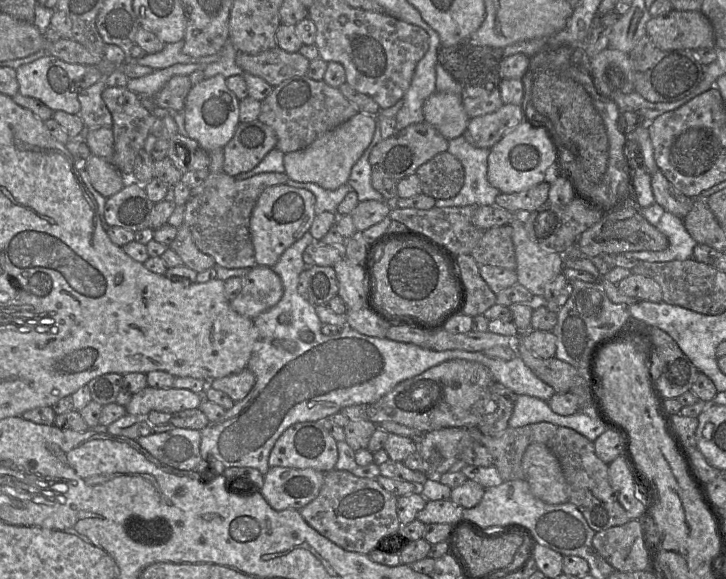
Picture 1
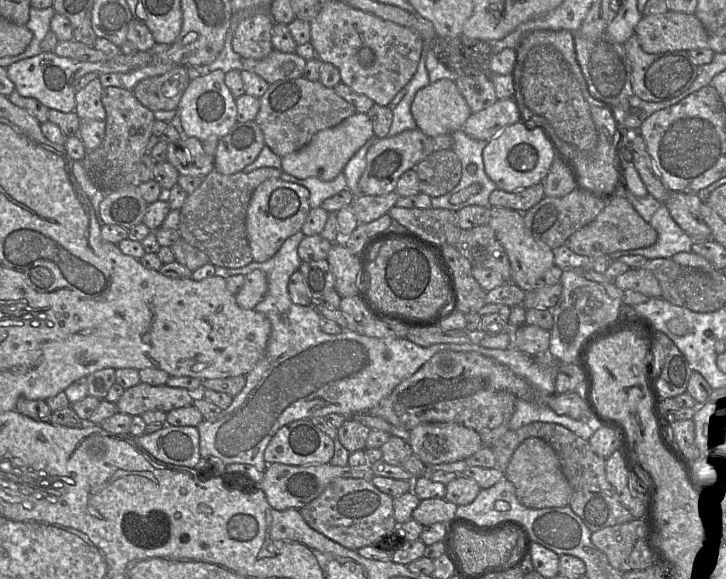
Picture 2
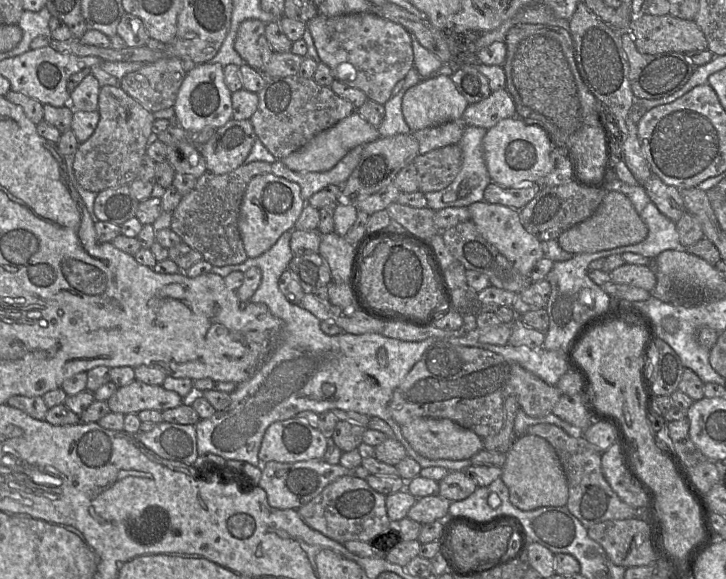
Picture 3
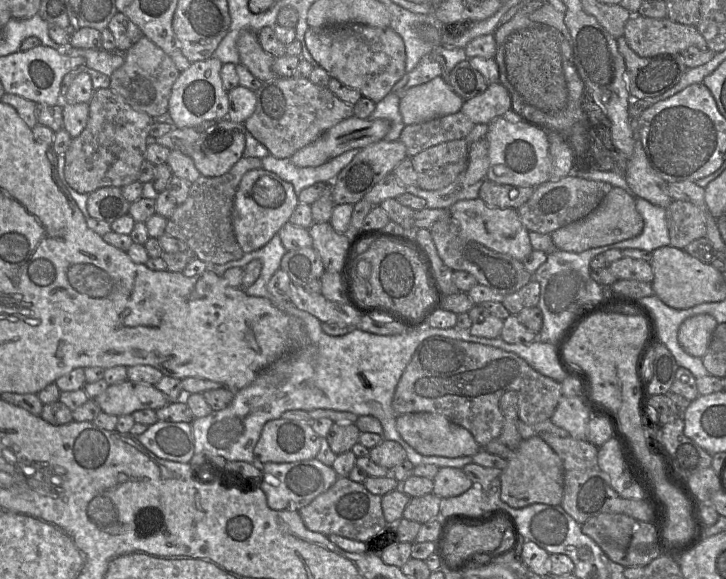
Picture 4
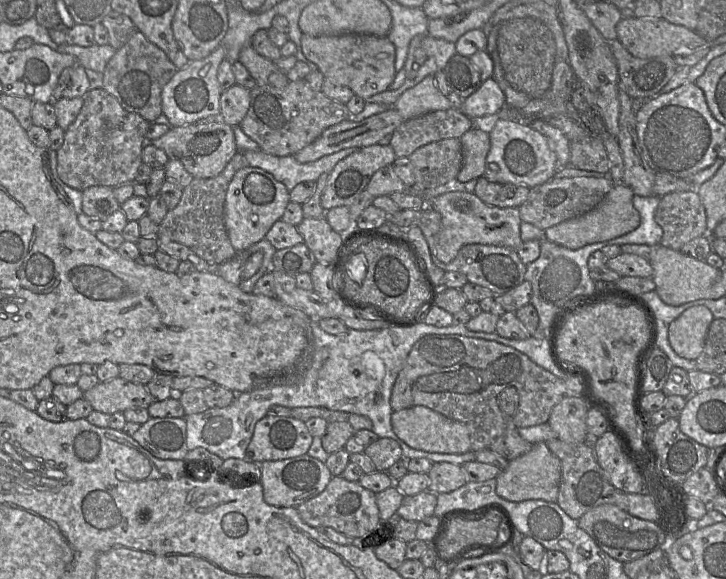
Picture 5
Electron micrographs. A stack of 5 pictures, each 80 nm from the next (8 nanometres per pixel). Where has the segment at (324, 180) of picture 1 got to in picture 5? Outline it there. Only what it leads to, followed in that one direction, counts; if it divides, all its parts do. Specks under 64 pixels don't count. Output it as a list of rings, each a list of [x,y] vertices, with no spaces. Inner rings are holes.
[[[394,106],[361,121],[343,121],[326,129],[294,157],[299,163],[309,163],[346,148],[378,144],[405,121]]]

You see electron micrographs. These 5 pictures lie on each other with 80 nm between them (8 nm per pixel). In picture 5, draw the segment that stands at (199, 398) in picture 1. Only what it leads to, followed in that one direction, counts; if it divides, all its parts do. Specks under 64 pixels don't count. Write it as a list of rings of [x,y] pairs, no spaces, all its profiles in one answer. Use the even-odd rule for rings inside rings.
[[[119,376],[99,382],[85,391],[82,398],[88,401],[94,410],[109,415],[132,408],[148,408],[156,401],[145,385],[127,381]]]

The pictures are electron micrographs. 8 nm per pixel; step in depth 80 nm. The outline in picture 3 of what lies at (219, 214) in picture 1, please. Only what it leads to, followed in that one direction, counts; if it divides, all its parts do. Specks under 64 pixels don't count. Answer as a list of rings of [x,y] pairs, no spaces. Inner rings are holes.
[[[264,161],[243,164],[225,174],[205,172],[172,212],[170,229],[213,266],[223,267],[245,262],[248,256],[238,227],[241,203],[251,179],[269,173],[271,164]]]

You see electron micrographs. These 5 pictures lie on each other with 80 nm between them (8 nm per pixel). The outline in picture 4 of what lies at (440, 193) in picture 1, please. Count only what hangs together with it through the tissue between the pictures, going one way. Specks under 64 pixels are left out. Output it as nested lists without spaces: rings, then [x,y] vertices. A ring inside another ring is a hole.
[[[462,138],[440,143],[411,157],[418,188],[439,190],[451,184],[467,167],[468,147]]]

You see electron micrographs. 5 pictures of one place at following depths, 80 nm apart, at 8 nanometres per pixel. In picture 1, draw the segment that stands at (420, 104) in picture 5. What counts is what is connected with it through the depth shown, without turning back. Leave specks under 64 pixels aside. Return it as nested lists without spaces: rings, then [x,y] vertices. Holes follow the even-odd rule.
[[[451,92],[432,94],[423,105],[423,115],[448,140],[463,135],[470,119],[462,95]]]

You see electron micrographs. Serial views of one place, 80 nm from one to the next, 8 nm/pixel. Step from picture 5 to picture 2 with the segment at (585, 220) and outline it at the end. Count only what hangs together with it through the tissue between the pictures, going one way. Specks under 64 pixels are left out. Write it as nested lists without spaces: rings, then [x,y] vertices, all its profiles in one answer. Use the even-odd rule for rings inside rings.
[[[617,196],[606,202],[604,209],[591,223],[574,232],[565,245],[576,254],[598,257],[621,250],[650,247],[657,238],[657,231],[638,214],[632,204],[624,196]]]

